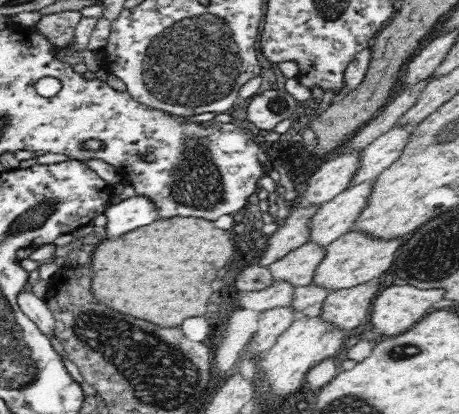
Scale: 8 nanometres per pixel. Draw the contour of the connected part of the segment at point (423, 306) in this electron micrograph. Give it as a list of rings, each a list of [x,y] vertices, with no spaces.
[[[391,286],[379,292],[371,304],[369,326],[375,326],[385,336],[407,332],[431,312],[433,304],[443,298],[439,288],[419,290],[413,286]]]

